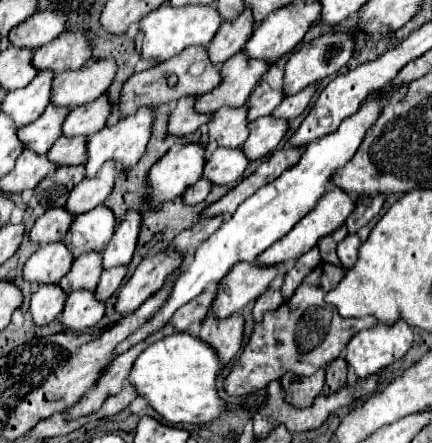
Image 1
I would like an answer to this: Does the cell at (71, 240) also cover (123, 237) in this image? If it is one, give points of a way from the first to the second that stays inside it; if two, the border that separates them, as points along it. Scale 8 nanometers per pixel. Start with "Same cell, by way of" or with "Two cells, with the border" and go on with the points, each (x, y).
Two cells, with the border (101, 253), (101, 251), (104, 251), (104, 248), (112, 241), (112, 236), (114, 235), (115, 229), (117, 228), (118, 224)

